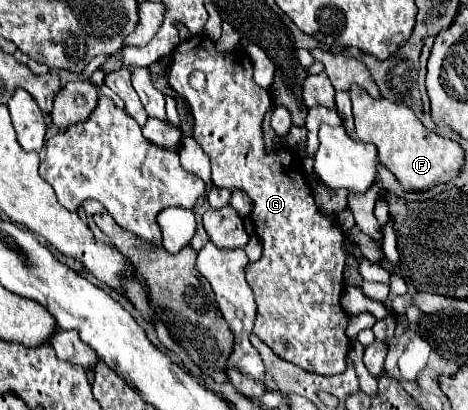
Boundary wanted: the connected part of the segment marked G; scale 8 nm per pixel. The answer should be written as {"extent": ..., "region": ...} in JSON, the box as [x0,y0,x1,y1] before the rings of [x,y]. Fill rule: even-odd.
{"extent":[167,36,351,374],"region":[[[193,36],[187,42],[181,42],[173,54],[173,64],[167,76],[171,88],[189,102],[193,120],[195,120],[195,142],[203,148],[203,152],[211,158],[211,182],[217,188],[227,190],[243,190],[251,202],[251,220],[255,224],[255,232],[263,242],[263,256],[245,266],[245,276],[249,286],[255,292],[257,300],[257,318],[253,332],[281,358],[309,370],[315,374],[341,374],[347,366],[347,354],[351,348],[351,340],[347,336],[349,316],[345,314],[339,298],[343,292],[343,270],[347,262],[347,254],[343,250],[345,232],[339,226],[335,216],[323,214],[315,200],[307,178],[301,174],[303,166],[299,156],[289,148],[279,148],[275,152],[267,152],[263,142],[263,118],[271,108],[271,94],[255,84],[253,66],[249,56],[243,50],[221,54],[215,50],[215,42],[209,36]],[[193,70],[203,70],[207,76],[205,92],[195,92],[187,78]]]}

